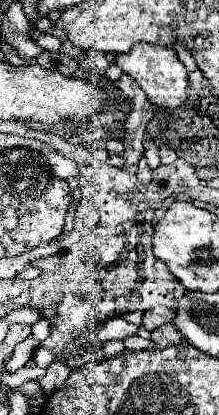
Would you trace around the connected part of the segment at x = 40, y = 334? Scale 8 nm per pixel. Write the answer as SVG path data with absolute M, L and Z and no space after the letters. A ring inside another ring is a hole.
M41 319L32 327L32 336L38 341L45 340L50 333L50 323L46 319Z

